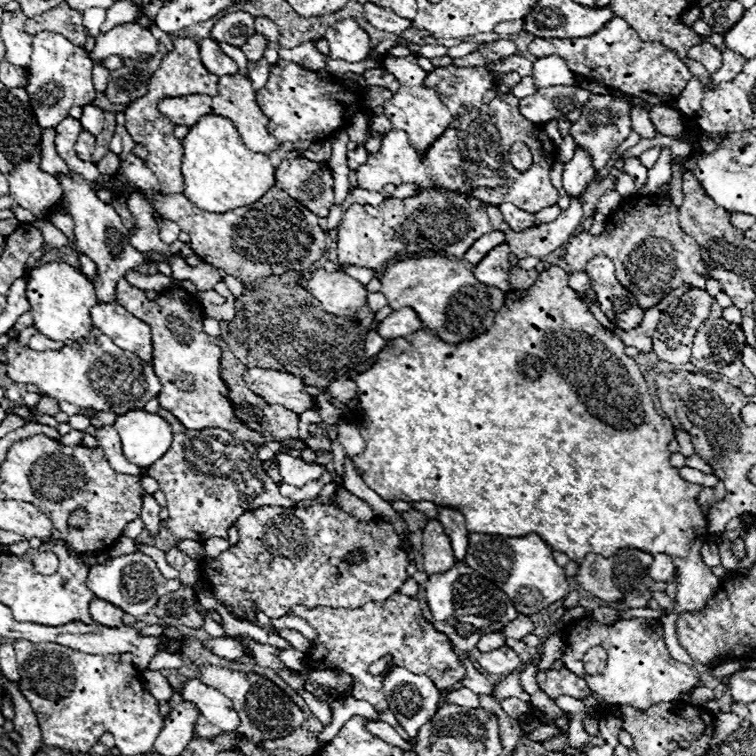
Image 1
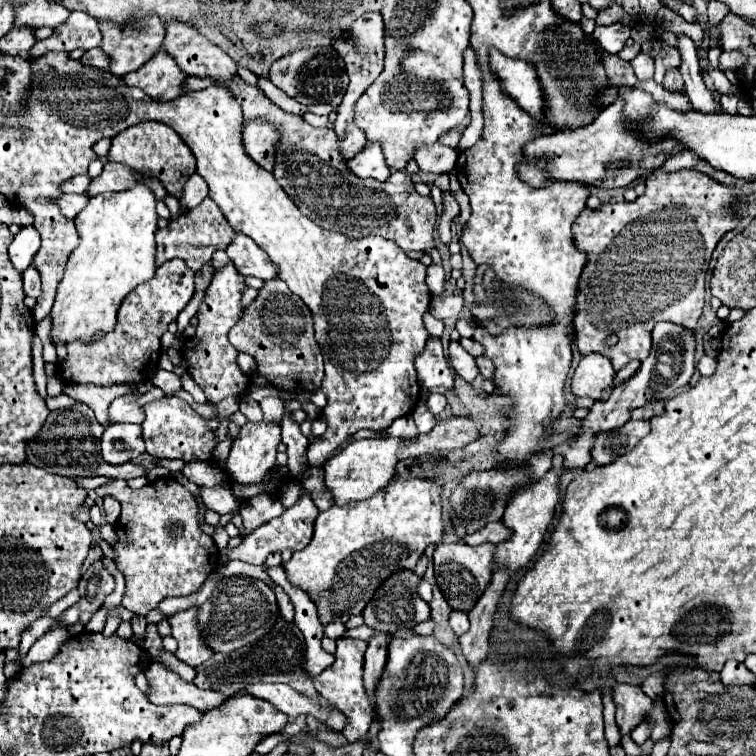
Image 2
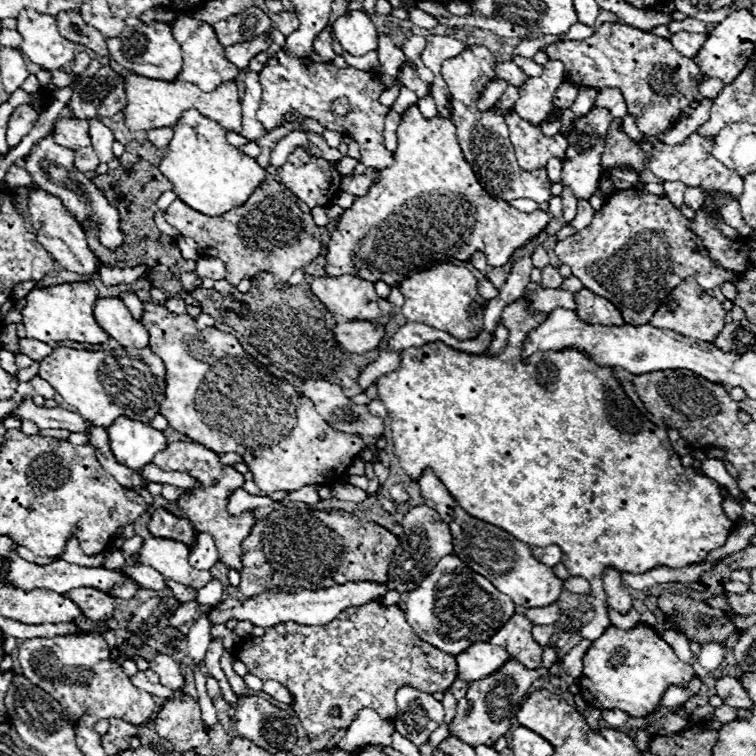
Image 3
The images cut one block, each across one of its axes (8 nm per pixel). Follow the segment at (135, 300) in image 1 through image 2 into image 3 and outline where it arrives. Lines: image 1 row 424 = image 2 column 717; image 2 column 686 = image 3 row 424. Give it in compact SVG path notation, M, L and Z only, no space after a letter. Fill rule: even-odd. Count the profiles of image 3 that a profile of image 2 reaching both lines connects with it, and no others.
M144 302L144 314L140 322L146 324L150 332L150 350L156 352L166 366L166 400L162 402L160 414L174 430L182 432L194 442L208 446L210 450L218 454L240 454L254 474L254 482L260 486L260 490L294 492L306 484L330 486L344 478L352 460L366 448L362 438L342 434L340 430L328 426L318 416L314 404L308 398L298 394L286 380L278 380L268 374L264 366L260 366L242 350L234 336L216 328L198 330L194 318L190 318L188 314L174 314L166 306L156 302ZM320 434L324 434L326 438L318 440Z

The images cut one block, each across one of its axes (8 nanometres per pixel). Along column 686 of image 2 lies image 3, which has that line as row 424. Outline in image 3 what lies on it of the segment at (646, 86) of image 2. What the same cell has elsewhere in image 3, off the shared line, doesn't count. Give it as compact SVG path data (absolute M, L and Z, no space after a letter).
M60 346L42 360L38 376L50 382L64 402L74 406L82 418L92 420L100 428L108 428L118 416L150 422L160 410L166 386L162 360L148 348L136 350L130 346L118 346L104 352Z

